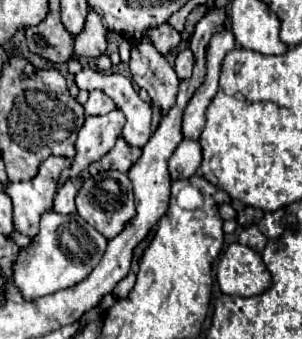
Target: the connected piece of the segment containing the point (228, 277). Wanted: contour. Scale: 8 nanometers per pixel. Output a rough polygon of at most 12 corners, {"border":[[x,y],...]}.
{"border":[[230,243],[216,279],[222,293],[260,295],[272,283],[260,253]]}

